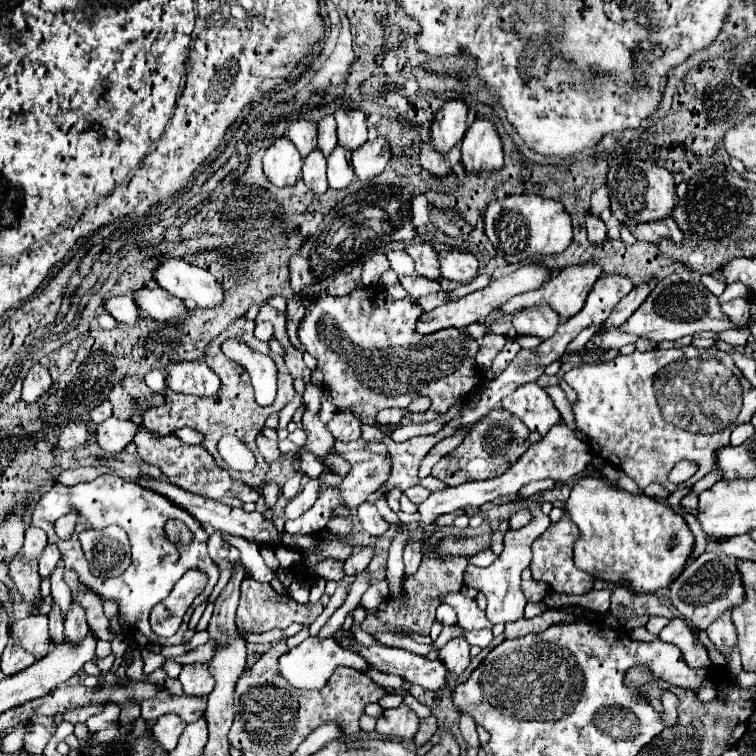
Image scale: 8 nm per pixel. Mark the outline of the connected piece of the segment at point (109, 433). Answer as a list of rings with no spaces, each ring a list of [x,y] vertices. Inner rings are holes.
[[[110,416],[104,422],[96,424],[94,440],[102,450],[110,454],[120,454],[126,448],[126,444],[132,442],[132,432],[136,432],[136,428],[138,426],[132,422]]]

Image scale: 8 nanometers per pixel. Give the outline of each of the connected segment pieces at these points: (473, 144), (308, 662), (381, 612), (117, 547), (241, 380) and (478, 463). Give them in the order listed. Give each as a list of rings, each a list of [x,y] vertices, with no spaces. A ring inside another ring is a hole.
[[[476,118],[462,142],[462,164],[466,170],[494,172],[502,168],[502,140],[490,120]]]
[[[306,638],[300,646],[288,650],[284,656],[280,656],[280,672],[282,676],[296,688],[308,688],[308,690],[314,690],[314,688],[322,688],[326,682],[328,682],[328,676],[330,672],[336,668],[336,666],[352,666],[352,668],[360,668],[360,672],[364,672],[368,668],[366,660],[362,656],[356,656],[356,652],[348,652],[344,648],[340,648],[334,638],[326,638],[326,640],[318,640],[318,638]]]
[[[424,542],[422,544],[426,556],[422,558],[420,568],[416,570],[416,574],[406,576],[404,578],[404,596],[406,600],[396,600],[396,598],[386,598],[378,608],[376,608],[376,618],[382,624],[392,624],[392,626],[402,626],[408,628],[410,632],[416,634],[430,634],[430,628],[434,624],[434,612],[442,602],[442,596],[450,594],[450,592],[460,592],[464,586],[464,572],[468,566],[468,560],[462,556],[452,556],[452,558],[438,558],[438,556],[430,556],[430,552],[434,550],[432,542]]]
[[[120,528],[84,530],[80,532],[80,544],[90,570],[100,570],[102,578],[120,576],[130,566],[130,542]]]
[[[242,316],[242,318],[236,318],[222,334],[218,334],[218,336],[208,344],[204,356],[206,356],[206,360],[208,360],[208,366],[214,368],[214,372],[216,372],[216,374],[220,376],[220,380],[222,380],[222,386],[220,386],[220,390],[218,390],[214,396],[210,396],[210,398],[198,398],[198,396],[186,396],[186,394],[166,392],[162,406],[148,408],[148,410],[142,414],[142,420],[144,420],[142,424],[144,424],[146,428],[152,428],[152,432],[160,432],[160,434],[164,434],[164,436],[166,436],[168,432],[172,432],[172,430],[182,428],[182,426],[190,426],[190,428],[202,432],[202,434],[206,436],[206,440],[204,440],[206,450],[214,456],[214,460],[216,460],[222,468],[226,468],[226,464],[224,464],[224,460],[222,460],[220,454],[218,454],[218,440],[220,440],[224,434],[234,434],[234,436],[238,436],[238,438],[240,438],[248,448],[252,448],[252,452],[256,454],[256,466],[254,466],[254,470],[250,470],[248,474],[234,472],[232,468],[230,468],[230,472],[232,472],[234,478],[240,478],[240,480],[248,482],[252,488],[260,488],[260,486],[264,484],[264,480],[266,480],[268,462],[260,456],[260,452],[258,452],[258,448],[256,448],[256,436],[258,436],[258,432],[264,428],[266,418],[268,418],[272,412],[280,412],[280,410],[284,408],[284,404],[294,398],[294,386],[292,386],[292,376],[290,376],[284,360],[268,348],[268,342],[262,342],[262,340],[254,338],[252,332],[254,332],[254,322],[248,320],[246,316]],[[226,338],[240,338],[240,340],[244,340],[252,350],[262,352],[262,354],[270,356],[270,358],[276,362],[278,380],[280,380],[280,382],[278,382],[278,396],[276,396],[276,400],[274,400],[272,406],[262,408],[262,406],[256,404],[256,400],[254,400],[254,388],[252,388],[252,382],[250,382],[248,372],[246,372],[240,364],[236,364],[234,360],[226,358],[224,352],[220,350],[220,344],[222,344]]]
[[[494,408],[486,414],[484,420],[478,420],[470,428],[470,432],[466,434],[466,438],[458,448],[454,448],[450,454],[442,456],[434,464],[432,476],[446,482],[448,486],[460,486],[470,480],[486,480],[486,478],[500,476],[512,464],[516,464],[516,460],[528,450],[530,446],[528,436],[530,436],[530,430],[520,422],[520,418],[512,416],[504,408]]]

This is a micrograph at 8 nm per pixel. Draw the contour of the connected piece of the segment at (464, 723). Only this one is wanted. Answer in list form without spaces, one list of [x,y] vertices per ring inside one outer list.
[[[462,714],[462,718],[460,718],[460,730],[462,730],[464,740],[470,746],[480,746],[480,740],[478,740],[478,734],[476,734],[476,722],[474,722],[472,716]]]

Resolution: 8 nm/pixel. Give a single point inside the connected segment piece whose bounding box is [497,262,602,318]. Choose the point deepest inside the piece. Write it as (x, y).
(565, 292)

